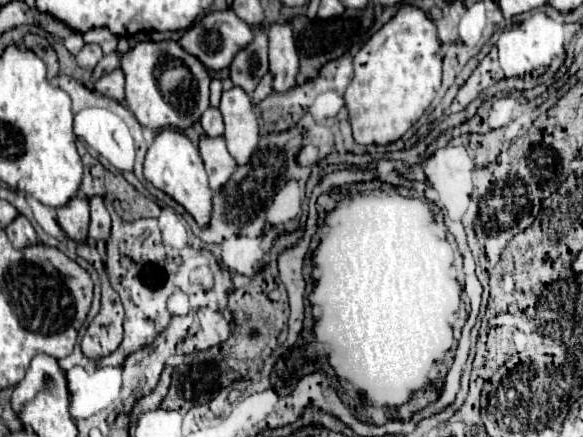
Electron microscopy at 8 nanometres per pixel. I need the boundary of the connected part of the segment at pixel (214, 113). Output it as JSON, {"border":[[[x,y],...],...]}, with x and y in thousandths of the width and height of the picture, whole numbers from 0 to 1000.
{"border":[[[357,247],[346,270],[343,270],[343,284],[350,293],[350,302],[357,311],[381,311],[384,302],[384,284],[381,284],[381,261],[374,247]]]}

